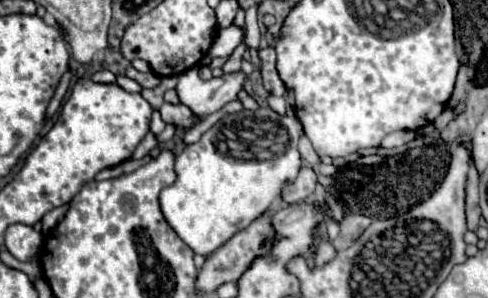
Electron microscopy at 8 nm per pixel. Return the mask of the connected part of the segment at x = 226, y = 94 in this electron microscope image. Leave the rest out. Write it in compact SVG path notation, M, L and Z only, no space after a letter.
M190 68L178 76L176 92L180 96L180 102L184 102L194 114L202 118L218 112L224 104L238 100L246 78L248 76L240 70L204 82L198 76L198 68Z

